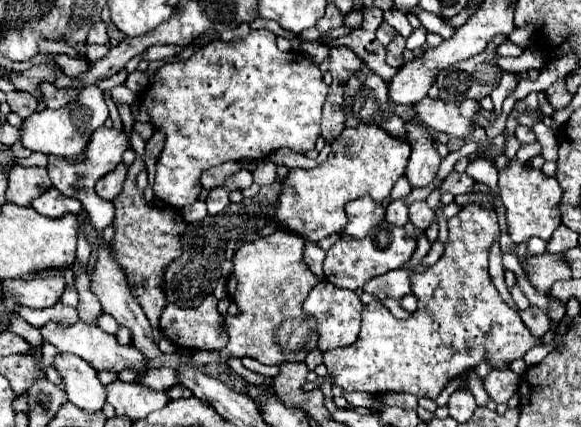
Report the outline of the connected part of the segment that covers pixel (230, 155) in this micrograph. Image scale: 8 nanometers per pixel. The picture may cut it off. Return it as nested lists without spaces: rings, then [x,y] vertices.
[[[253,29],[247,37],[243,37],[241,41],[237,43],[225,43],[225,41],[213,41],[209,43],[207,47],[195,51],[187,61],[181,61],[181,63],[165,63],[163,67],[157,69],[155,73],[155,81],[145,89],[141,91],[139,95],[139,101],[141,105],[147,109],[149,113],[149,121],[153,125],[153,129],[159,129],[165,133],[165,147],[161,151],[161,155],[157,157],[157,175],[155,175],[155,185],[153,185],[153,191],[159,199],[163,199],[165,203],[173,205],[173,207],[185,207],[185,205],[191,205],[199,199],[201,195],[201,175],[215,167],[215,165],[221,165],[221,163],[227,163],[227,161],[259,161],[259,159],[265,159],[269,153],[281,149],[281,147],[287,147],[287,149],[293,149],[297,153],[307,153],[311,149],[315,149],[315,141],[317,141],[317,135],[321,133],[319,129],[319,123],[321,123],[321,107],[323,107],[323,101],[327,97],[327,85],[323,83],[323,75],[319,71],[317,65],[313,65],[303,53],[299,51],[289,51],[289,53],[283,53],[277,49],[275,45],[275,35],[267,29]]]

